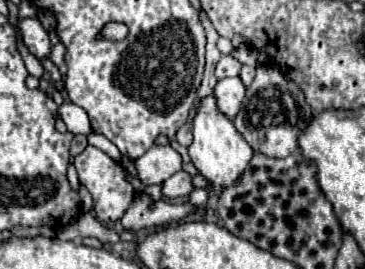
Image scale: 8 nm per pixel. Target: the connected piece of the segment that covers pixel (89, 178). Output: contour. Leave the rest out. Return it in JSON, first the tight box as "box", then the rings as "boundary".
{"box":[74,146,134,224],"boundary":[[[88,146],[82,154],[78,154],[74,158],[74,166],[78,170],[78,178],[80,182],[88,188],[88,192],[92,194],[92,200],[94,200],[94,212],[96,212],[96,218],[104,224],[112,224],[116,220],[120,220],[124,216],[124,212],[128,210],[132,198],[134,198],[134,188],[132,184],[128,184],[124,180],[124,170],[108,156],[104,154],[102,150],[94,148],[94,146]]]}

